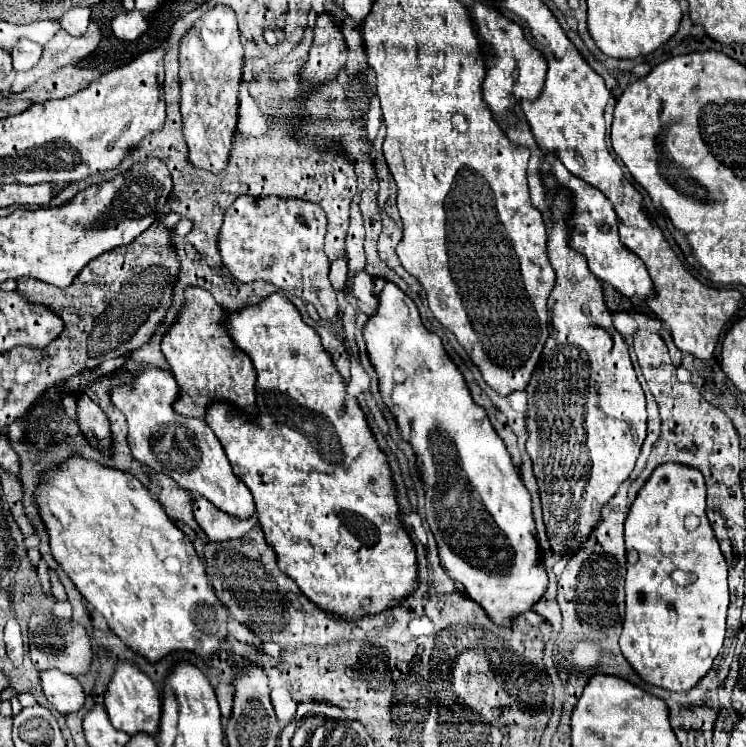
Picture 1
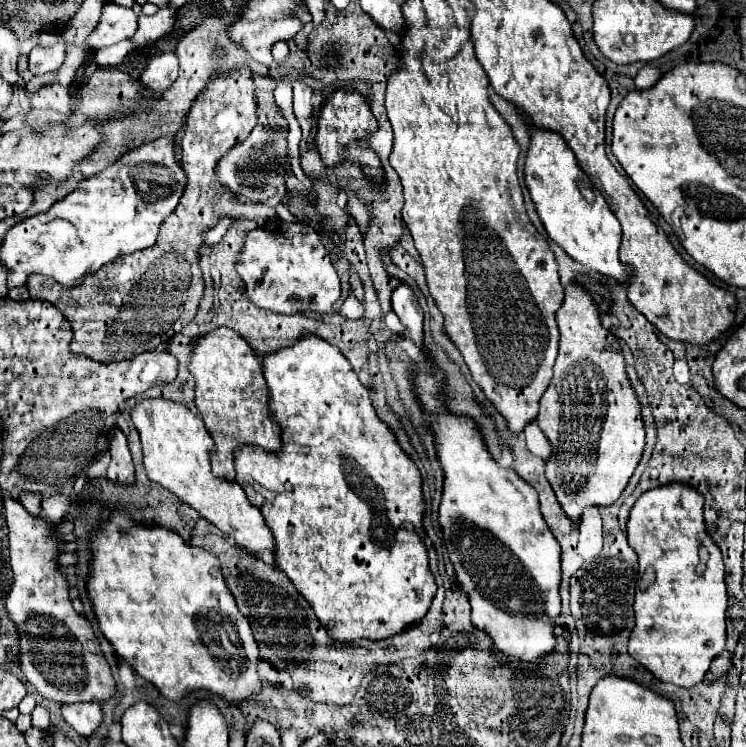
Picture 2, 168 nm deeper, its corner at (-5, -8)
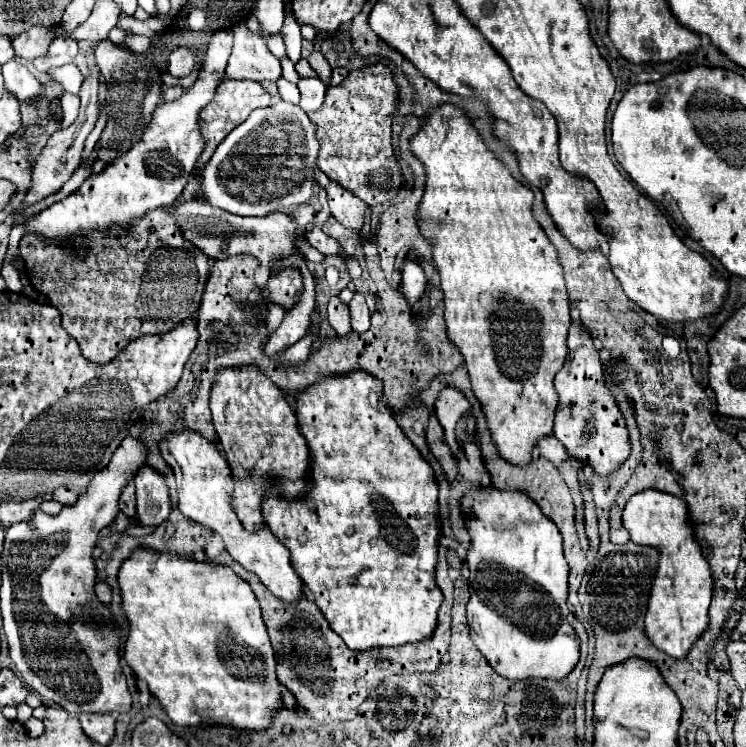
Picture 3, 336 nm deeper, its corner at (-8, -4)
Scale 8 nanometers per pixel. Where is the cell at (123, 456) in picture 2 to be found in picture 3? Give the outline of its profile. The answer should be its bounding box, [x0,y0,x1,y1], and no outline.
[119,482,135,516]

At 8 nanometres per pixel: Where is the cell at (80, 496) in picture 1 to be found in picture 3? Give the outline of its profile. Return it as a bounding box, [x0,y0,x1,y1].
[117,548,283,730]

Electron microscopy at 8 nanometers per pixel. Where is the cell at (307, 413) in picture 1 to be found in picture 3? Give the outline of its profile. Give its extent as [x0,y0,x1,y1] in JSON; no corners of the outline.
[263,370,443,650]

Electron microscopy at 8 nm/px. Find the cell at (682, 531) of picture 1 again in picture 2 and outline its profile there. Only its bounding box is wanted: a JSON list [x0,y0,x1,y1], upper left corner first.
[628,484,728,688]

